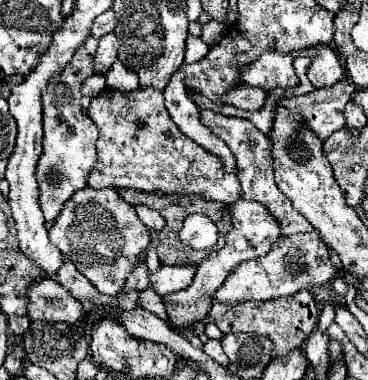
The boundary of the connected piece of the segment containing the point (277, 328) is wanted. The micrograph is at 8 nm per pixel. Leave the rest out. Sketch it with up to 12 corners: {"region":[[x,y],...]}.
{"region":[[308,290],[208,310],[222,334],[264,334],[272,360],[318,324]]}

